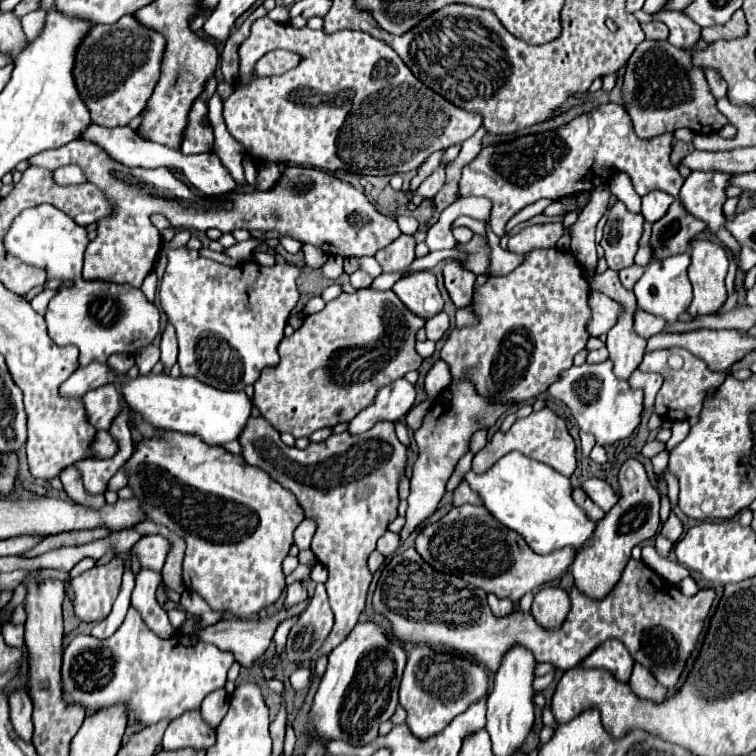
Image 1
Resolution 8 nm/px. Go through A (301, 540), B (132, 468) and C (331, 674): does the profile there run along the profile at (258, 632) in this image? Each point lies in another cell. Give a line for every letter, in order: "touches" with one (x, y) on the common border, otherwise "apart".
A: apart
B: touches (240, 617)
C: apart

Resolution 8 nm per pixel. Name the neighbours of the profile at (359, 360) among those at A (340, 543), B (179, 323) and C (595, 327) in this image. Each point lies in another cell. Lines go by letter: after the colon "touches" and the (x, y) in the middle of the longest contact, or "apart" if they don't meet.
A: touches (269, 423)
B: touches (271, 366)
C: apart

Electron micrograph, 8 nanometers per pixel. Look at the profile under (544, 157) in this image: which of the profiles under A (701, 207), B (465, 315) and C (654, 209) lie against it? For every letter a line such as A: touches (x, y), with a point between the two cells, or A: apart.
A: touches (681, 188)
B: apart
C: touches (661, 191)

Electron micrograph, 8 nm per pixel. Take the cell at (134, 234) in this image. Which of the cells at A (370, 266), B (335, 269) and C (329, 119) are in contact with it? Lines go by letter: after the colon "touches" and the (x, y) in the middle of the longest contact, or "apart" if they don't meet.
A: touches (366, 255)
B: touches (337, 254)
C: touches (311, 167)

